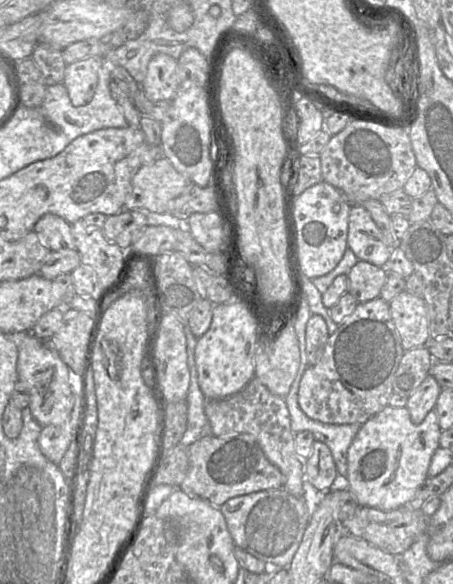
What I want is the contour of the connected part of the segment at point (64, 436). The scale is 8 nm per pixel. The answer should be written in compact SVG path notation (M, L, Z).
M75 401L69 420L61 425L47 425L42 427L40 436L38 438L38 446L43 455L52 463L58 465L63 458L65 452L69 448L70 444L75 442L76 450L76 425L78 416L80 415L80 401Z

